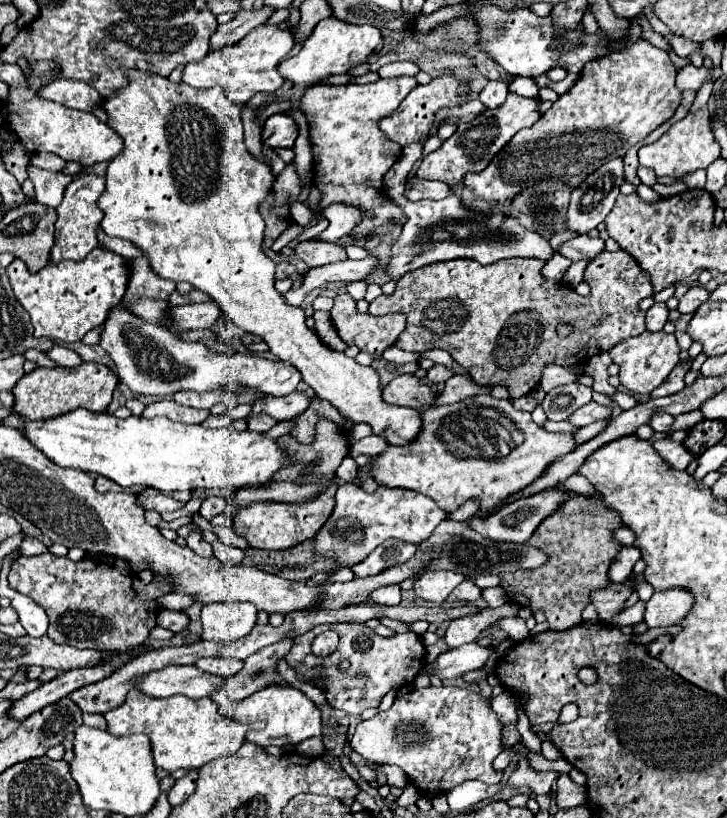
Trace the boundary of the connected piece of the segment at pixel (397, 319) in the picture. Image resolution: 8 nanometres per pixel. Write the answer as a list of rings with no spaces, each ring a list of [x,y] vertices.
[[[349,293],[335,297],[331,321],[347,345],[357,345],[361,351],[375,357],[381,357],[381,353],[391,347],[405,329],[405,317],[401,313],[383,317],[357,313],[355,301]]]

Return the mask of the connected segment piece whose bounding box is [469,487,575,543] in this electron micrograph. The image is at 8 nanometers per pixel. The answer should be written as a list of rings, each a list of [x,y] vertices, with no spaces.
[[[555,487],[555,489],[549,489],[549,491],[541,491],[537,495],[531,495],[531,497],[525,497],[525,499],[517,499],[501,509],[497,509],[493,515],[487,515],[487,517],[475,517],[471,519],[471,529],[479,531],[483,537],[489,537],[493,541],[509,541],[509,543],[525,543],[533,533],[535,529],[541,525],[543,519],[549,517],[549,513],[555,511],[555,507],[559,509],[559,505],[563,505],[563,501],[569,501],[571,497],[575,497],[573,491],[565,489],[565,487]]]

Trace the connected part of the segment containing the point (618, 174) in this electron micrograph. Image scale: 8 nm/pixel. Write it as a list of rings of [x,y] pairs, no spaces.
[[[611,159],[609,163],[601,165],[595,173],[591,173],[583,181],[583,185],[577,185],[571,191],[571,199],[567,207],[567,229],[577,235],[585,235],[587,231],[595,229],[611,213],[621,183],[623,183],[623,159]]]

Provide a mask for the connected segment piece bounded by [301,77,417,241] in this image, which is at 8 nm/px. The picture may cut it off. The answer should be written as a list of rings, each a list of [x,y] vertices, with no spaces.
[[[415,77],[379,79],[369,85],[313,85],[301,99],[301,111],[311,127],[311,143],[315,153],[315,187],[321,191],[317,207],[311,209],[313,219],[325,219],[323,209],[333,203],[345,203],[361,209],[365,215],[361,223],[351,231],[357,241],[365,239],[377,227],[385,223],[405,225],[407,215],[391,201],[383,189],[383,177],[401,155],[401,145],[385,137],[377,127],[379,117],[393,113],[397,103],[415,89]]]

